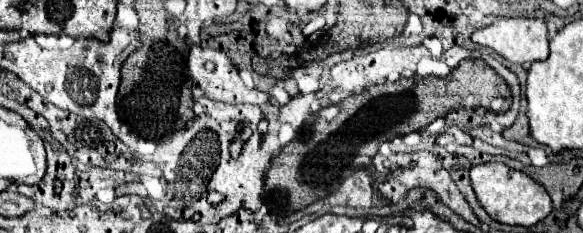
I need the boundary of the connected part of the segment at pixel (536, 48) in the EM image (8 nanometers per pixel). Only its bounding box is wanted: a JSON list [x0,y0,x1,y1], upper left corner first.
[472,17,548,63]

